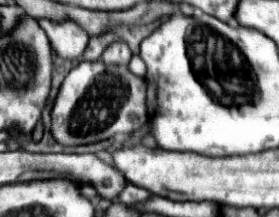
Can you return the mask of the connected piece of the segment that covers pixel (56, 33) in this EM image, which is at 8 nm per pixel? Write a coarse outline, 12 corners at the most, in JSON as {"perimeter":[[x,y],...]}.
{"perimeter":[[42,18],[54,54],[80,58],[86,32],[74,22],[54,24]]}

